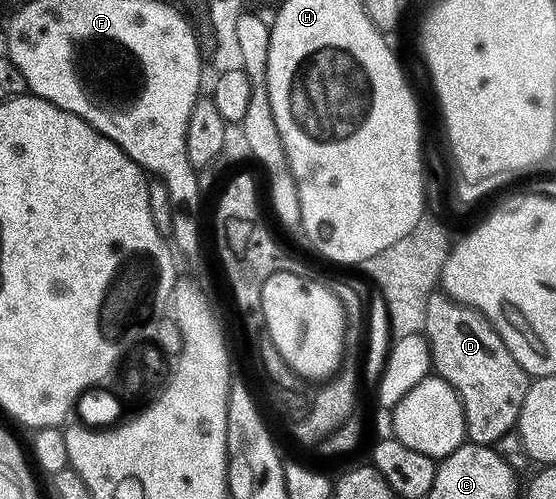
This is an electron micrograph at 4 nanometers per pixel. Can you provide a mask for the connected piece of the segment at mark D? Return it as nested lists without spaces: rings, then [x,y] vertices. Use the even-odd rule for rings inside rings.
[[[434,292],[427,300],[423,335],[429,344],[430,363],[434,373],[456,390],[464,406],[466,439],[477,445],[496,445],[508,431],[516,427],[522,410],[523,398],[531,377],[507,350],[498,332],[487,322],[481,312],[450,299],[443,292]]]

